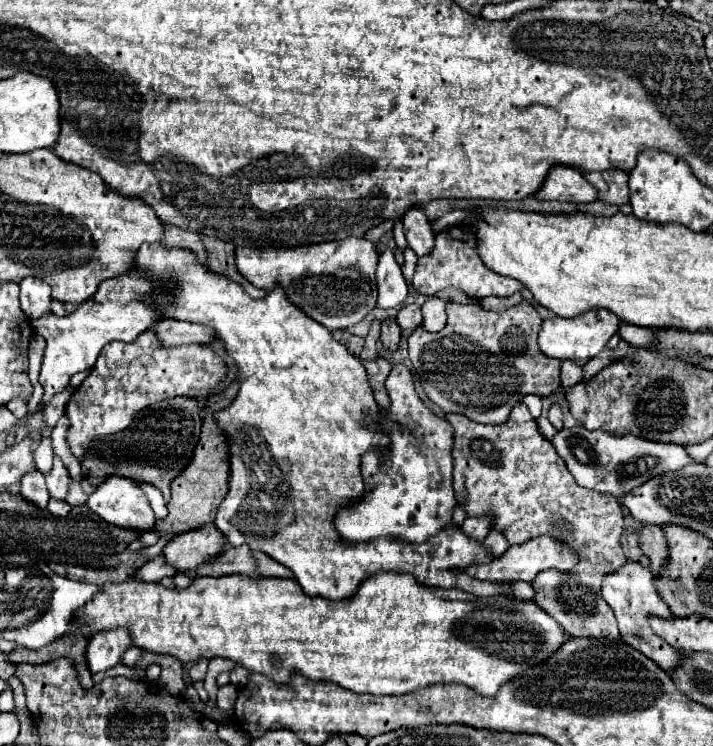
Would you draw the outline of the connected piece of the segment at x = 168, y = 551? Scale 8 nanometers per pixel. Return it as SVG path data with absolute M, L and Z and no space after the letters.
M204 525L200 529L176 535L162 551L166 561L174 565L182 573L192 573L200 563L208 563L208 559L216 559L220 551L224 551L224 535L216 529L216 525Z

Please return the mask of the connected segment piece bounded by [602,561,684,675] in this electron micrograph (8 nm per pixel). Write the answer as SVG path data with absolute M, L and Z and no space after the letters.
M628 561L622 569L618 569L616 573L604 577L604 581L602 581L602 597L604 597L604 601L610 605L610 609L616 615L622 641L626 641L636 651L644 653L658 667L662 667L668 675L672 675L672 671L676 671L676 667L682 663L682 657L684 655L680 651L676 651L672 645L668 645L662 637L658 637L652 631L650 623L648 623L648 615L660 615L660 619L672 619L674 617L670 613L668 605L656 593L654 581L656 579L654 579L654 575L650 573L648 567L642 567L640 563Z

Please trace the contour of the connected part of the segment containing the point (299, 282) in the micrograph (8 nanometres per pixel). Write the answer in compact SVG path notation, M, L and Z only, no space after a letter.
M346 237L342 241L330 241L330 243L316 243L316 245L302 245L294 249L258 249L258 247L236 247L236 269L240 275L244 275L254 287L258 289L274 289L276 285L284 289L290 303L294 303L298 309L302 309L308 317L324 325L328 331L334 329L348 329L362 321L368 311L376 307L376 279L374 271L378 265L378 253L374 243L370 243L364 237Z

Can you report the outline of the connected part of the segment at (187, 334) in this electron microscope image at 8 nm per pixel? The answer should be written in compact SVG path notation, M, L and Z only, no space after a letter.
M162 319L156 323L158 339L164 343L164 347L176 347L176 345L188 345L188 343L212 343L216 339L212 327L178 321L178 319Z

